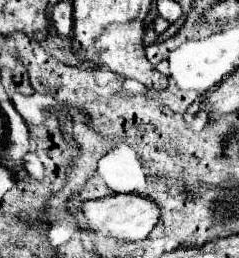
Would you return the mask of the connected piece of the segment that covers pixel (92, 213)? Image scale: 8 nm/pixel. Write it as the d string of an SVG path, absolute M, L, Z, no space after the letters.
M116 194L116 196L106 196L100 200L86 200L82 204L82 212L88 222L88 230L106 232L106 234L110 234L118 240L124 240L124 242L144 240L156 226L158 214L160 214L160 210L154 202L150 202L148 198L138 196L138 194L124 194L124 196Z

